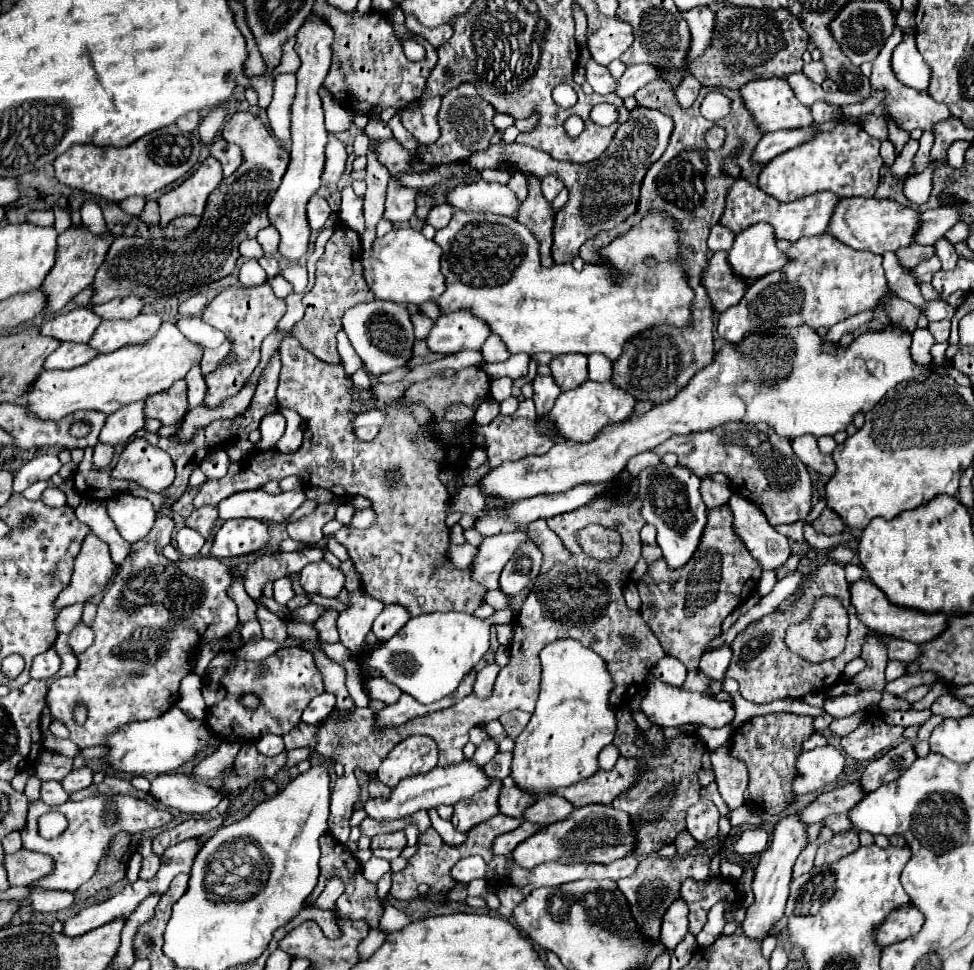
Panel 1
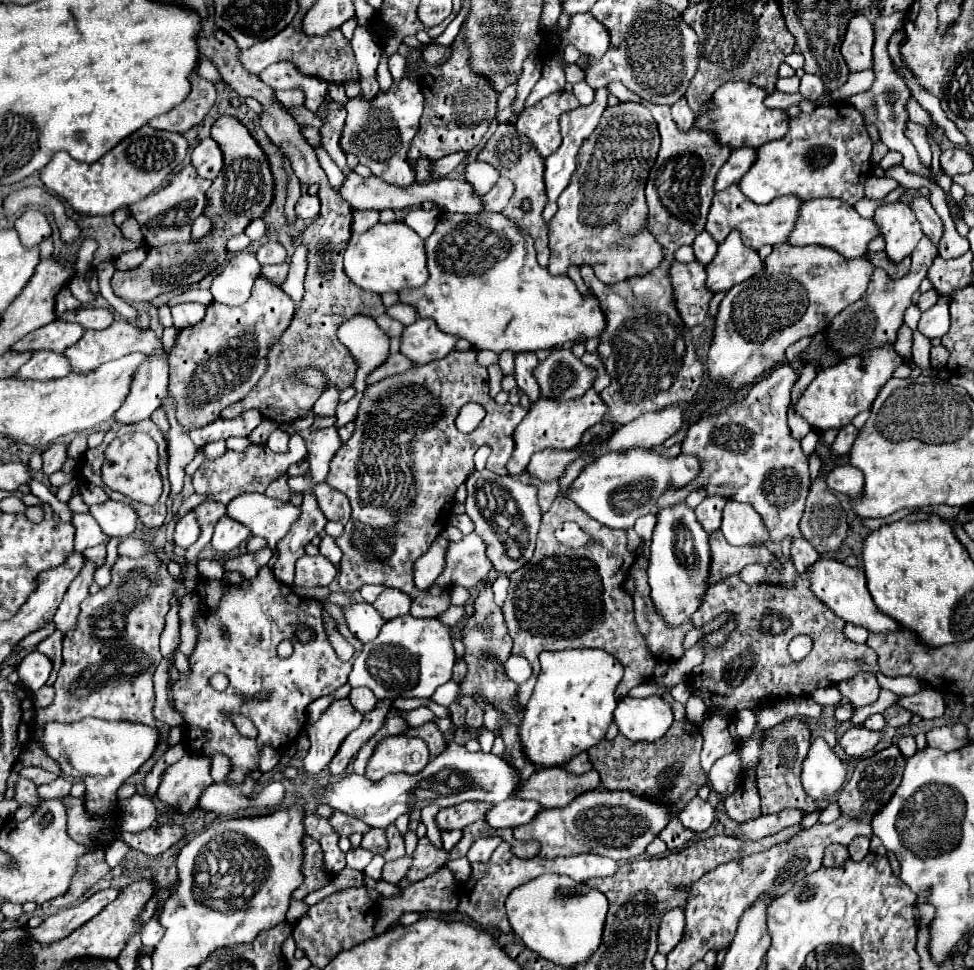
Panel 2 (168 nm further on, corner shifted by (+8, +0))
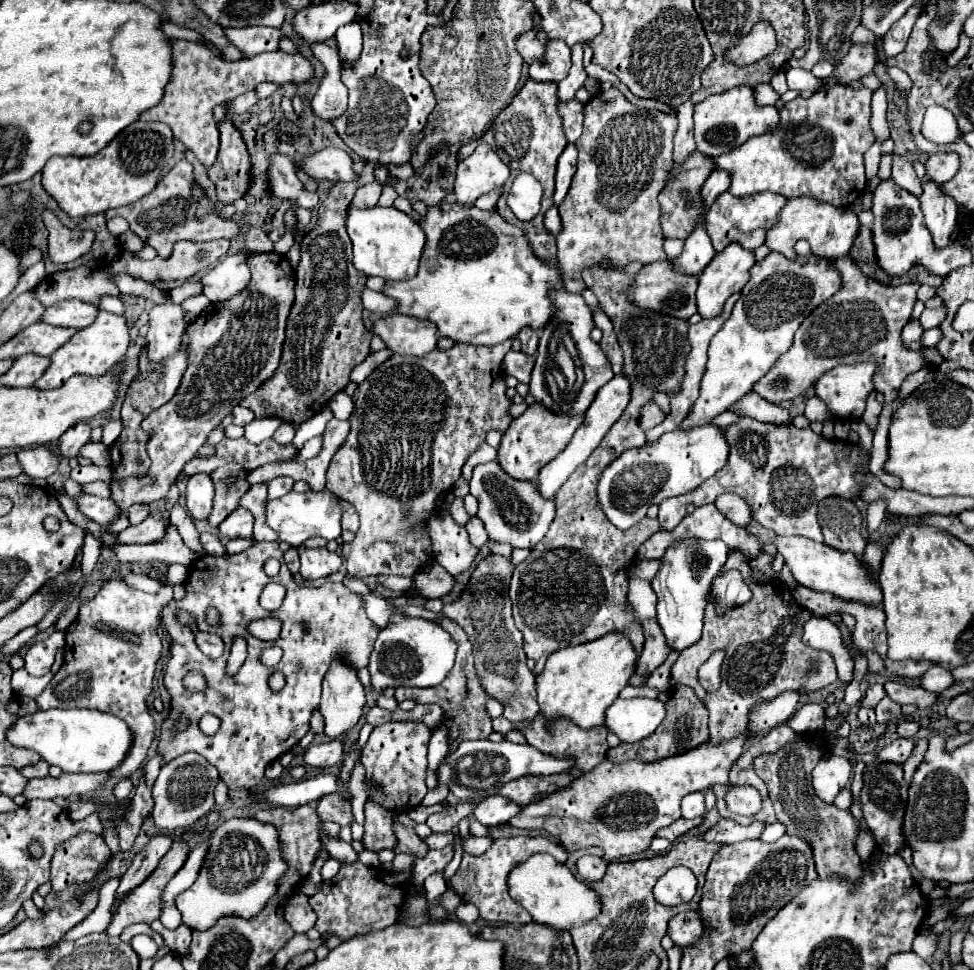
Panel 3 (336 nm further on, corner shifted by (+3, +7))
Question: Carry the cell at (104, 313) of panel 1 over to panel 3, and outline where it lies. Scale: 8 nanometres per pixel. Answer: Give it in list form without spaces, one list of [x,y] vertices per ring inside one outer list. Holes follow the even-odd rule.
[[[64,300],[58,302],[42,314],[40,322],[52,324],[52,326],[72,326],[72,328],[84,328],[96,318],[98,308],[92,304],[84,304],[80,300]]]

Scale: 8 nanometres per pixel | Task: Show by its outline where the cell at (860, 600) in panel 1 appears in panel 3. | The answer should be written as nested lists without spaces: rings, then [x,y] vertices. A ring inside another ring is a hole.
[[[776,536],[774,544],[778,548],[778,552],[784,556],[784,564],[790,568],[794,580],[800,586],[806,586],[810,590],[818,590],[818,592],[830,592],[842,600],[854,600],[854,602],[864,602],[864,604],[874,604],[880,606],[882,604],[882,592],[876,584],[876,580],[872,580],[872,576],[868,576],[868,572],[864,572],[860,560],[852,554],[834,550],[826,544],[818,544],[810,538],[798,538],[798,536]]]

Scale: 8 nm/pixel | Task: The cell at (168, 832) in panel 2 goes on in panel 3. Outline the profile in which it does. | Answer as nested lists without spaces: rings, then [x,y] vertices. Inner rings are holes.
[[[156,836],[156,838],[152,838],[148,842],[148,846],[142,852],[136,854],[134,862],[130,864],[130,868],[126,870],[126,874],[120,880],[120,886],[116,890],[112,912],[116,912],[116,908],[122,902],[122,898],[126,898],[134,888],[138,888],[156,870],[158,862],[168,852],[170,844],[172,844],[172,840],[168,836]]]

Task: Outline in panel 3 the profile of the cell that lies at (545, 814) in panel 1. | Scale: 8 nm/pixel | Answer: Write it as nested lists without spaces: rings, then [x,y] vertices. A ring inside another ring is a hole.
[[[486,796],[474,808],[474,818],[484,826],[500,826],[506,824],[512,816],[520,812],[520,806],[512,800],[504,800],[504,796]]]

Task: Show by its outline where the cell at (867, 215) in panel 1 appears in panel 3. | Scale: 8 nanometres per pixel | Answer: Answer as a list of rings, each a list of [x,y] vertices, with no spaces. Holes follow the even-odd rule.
[[[800,196],[784,204],[784,208],[778,214],[778,220],[768,230],[764,244],[772,252],[778,252],[794,260],[796,258],[794,244],[798,240],[806,240],[814,256],[836,258],[836,256],[848,254],[848,248],[852,246],[852,240],[856,238],[856,228],[858,228],[858,218],[850,208],[832,208],[832,204],[816,204],[816,200],[808,200],[808,196]]]

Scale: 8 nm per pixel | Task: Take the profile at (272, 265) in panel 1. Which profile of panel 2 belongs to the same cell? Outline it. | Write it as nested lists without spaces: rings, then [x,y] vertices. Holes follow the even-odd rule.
[[[269,241],[263,244],[256,252],[256,257],[261,266],[281,264],[285,262],[286,256],[285,248],[277,241]]]

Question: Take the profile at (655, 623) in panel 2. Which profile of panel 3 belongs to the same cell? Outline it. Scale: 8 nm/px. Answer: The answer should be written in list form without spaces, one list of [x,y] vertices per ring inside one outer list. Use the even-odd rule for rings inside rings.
[[[644,620],[644,638],[646,642],[644,642],[642,654],[638,658],[638,668],[636,668],[638,676],[652,674],[670,654],[664,634],[660,632],[660,626],[656,624],[656,620]]]

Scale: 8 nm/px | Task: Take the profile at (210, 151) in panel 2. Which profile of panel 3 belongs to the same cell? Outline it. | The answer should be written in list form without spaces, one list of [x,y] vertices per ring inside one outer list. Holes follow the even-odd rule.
[[[170,40],[172,44],[172,76],[164,88],[164,96],[160,104],[148,108],[140,114],[142,122],[164,122],[172,128],[174,140],[180,140],[188,150],[196,154],[196,158],[208,168],[218,156],[218,124],[212,116],[214,104],[210,102],[226,102],[234,100],[238,94],[250,92],[260,82],[274,84],[302,84],[306,82],[314,70],[310,62],[300,54],[288,54],[284,50],[262,52],[252,58],[228,62],[222,54],[214,52],[206,44],[188,42],[188,40]],[[188,102],[194,102],[188,106]]]

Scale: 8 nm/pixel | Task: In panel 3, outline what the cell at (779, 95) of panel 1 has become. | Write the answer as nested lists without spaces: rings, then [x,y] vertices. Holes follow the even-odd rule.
[[[750,86],[732,88],[722,92],[720,96],[710,96],[710,100],[702,100],[694,106],[694,136],[696,136],[696,150],[706,156],[720,156],[738,148],[748,138],[772,132],[780,122],[778,110],[774,106],[758,106],[754,102],[754,90]]]

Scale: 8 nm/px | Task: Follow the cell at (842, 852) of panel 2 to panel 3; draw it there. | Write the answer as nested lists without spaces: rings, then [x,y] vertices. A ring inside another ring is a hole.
[[[800,736],[796,742],[780,748],[774,754],[758,756],[754,760],[754,772],[766,782],[778,822],[786,826],[786,834],[798,836],[810,844],[818,878],[840,874],[852,884],[852,888],[856,888],[864,876],[862,858],[856,852],[858,824],[850,810],[838,810],[814,794],[812,770],[822,760],[822,756],[822,750]]]

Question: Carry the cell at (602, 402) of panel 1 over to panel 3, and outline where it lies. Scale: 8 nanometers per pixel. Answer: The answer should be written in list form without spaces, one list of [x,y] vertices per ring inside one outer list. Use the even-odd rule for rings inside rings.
[[[540,404],[528,406],[526,412],[512,420],[508,430],[502,434],[502,442],[498,446],[498,464],[516,480],[536,480],[536,472],[568,446],[582,420],[582,416],[556,416],[546,408],[540,408]]]

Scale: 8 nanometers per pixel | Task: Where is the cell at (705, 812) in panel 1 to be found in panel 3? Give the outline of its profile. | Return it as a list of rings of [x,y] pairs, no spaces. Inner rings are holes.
[[[692,792],[684,796],[682,800],[682,818],[704,818],[706,808],[704,808],[704,792]]]

